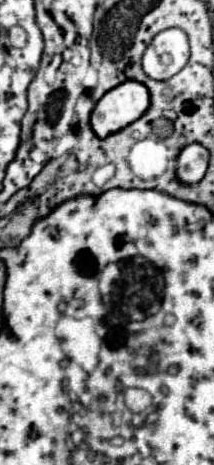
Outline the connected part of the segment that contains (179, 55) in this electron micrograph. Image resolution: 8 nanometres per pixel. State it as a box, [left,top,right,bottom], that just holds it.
[143,29,189,81]

